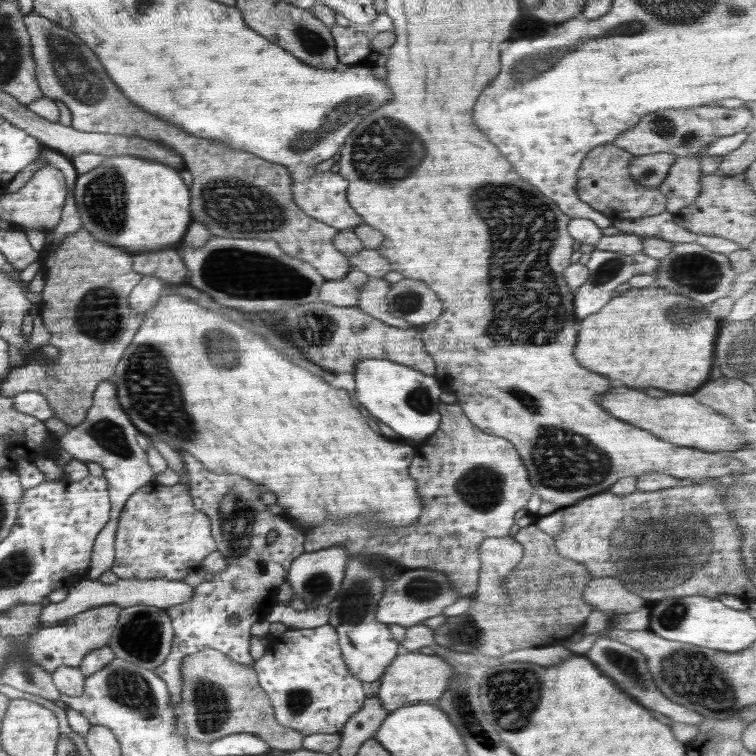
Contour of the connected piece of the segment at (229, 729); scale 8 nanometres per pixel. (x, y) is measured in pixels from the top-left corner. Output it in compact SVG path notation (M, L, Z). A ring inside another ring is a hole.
M205 648L189 654L182 665L182 702L186 734L202 744L210 744L228 735L255 734L271 749L295 751L302 749L303 734L278 724L275 710L266 691L259 685L256 672L248 666L238 666L223 652Z

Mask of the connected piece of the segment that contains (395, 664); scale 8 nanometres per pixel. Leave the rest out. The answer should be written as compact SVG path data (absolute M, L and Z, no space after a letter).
M400 651L399 655L389 664L382 676L378 688L378 698L382 706L390 713L414 702L434 702L447 691L452 679L450 661L438 655L427 655L416 652Z

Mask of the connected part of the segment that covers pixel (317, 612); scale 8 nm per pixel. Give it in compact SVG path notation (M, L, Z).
M273 604L266 619L270 623L282 623L290 629L319 628L329 622L329 608L320 606L296 611L289 606Z

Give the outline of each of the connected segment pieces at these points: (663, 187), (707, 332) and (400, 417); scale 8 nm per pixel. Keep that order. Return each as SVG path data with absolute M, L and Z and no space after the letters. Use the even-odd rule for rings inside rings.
M677 157L657 190L666 198L666 211L678 212L700 195L700 158Z
M662 287L631 288L616 294L598 312L580 321L574 356L583 367L632 388L656 386L666 392L694 392L707 382L715 364L715 344L722 323L710 318L708 313L707 307Z
M362 359L354 365L354 396L369 414L387 424L400 436L414 442L425 441L441 423L440 394L444 391L434 375L425 375L392 361Z

